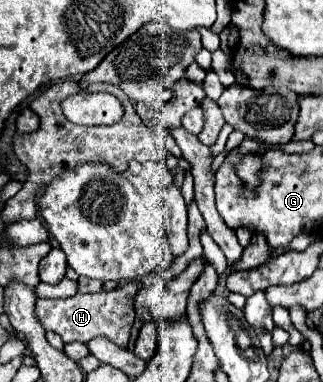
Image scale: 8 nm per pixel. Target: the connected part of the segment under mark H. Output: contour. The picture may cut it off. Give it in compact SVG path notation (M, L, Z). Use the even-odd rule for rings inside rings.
M130 280L114 290L96 292L96 294L74 294L64 300L46 300L40 298L36 302L36 316L44 330L52 330L60 334L60 338L68 342L90 342L92 338L108 338L120 348L128 348L130 328L134 322L134 296L142 288L140 280Z

